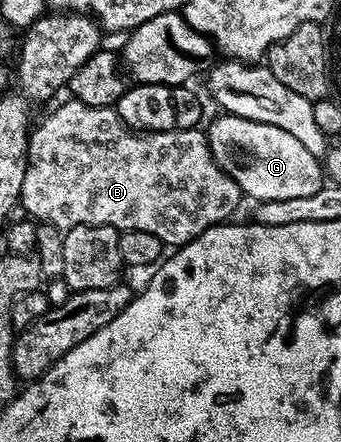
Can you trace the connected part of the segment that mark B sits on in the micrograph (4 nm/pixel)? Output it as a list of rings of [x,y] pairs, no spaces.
[[[69,98],[66,104],[61,104],[41,125],[34,127],[29,134],[29,157],[27,158],[27,170],[23,174],[23,190],[19,201],[20,207],[25,207],[24,215],[32,218],[37,224],[49,224],[52,228],[68,230],[75,226],[111,226],[118,232],[127,230],[147,230],[147,234],[155,234],[155,238],[161,240],[162,245],[180,246],[202,236],[208,228],[215,224],[224,224],[229,216],[243,201],[243,194],[239,186],[222,168],[217,165],[215,158],[209,149],[208,135],[200,127],[187,130],[175,130],[174,132],[134,132],[119,118],[116,107],[100,108],[99,106],[87,106],[83,102]]]

